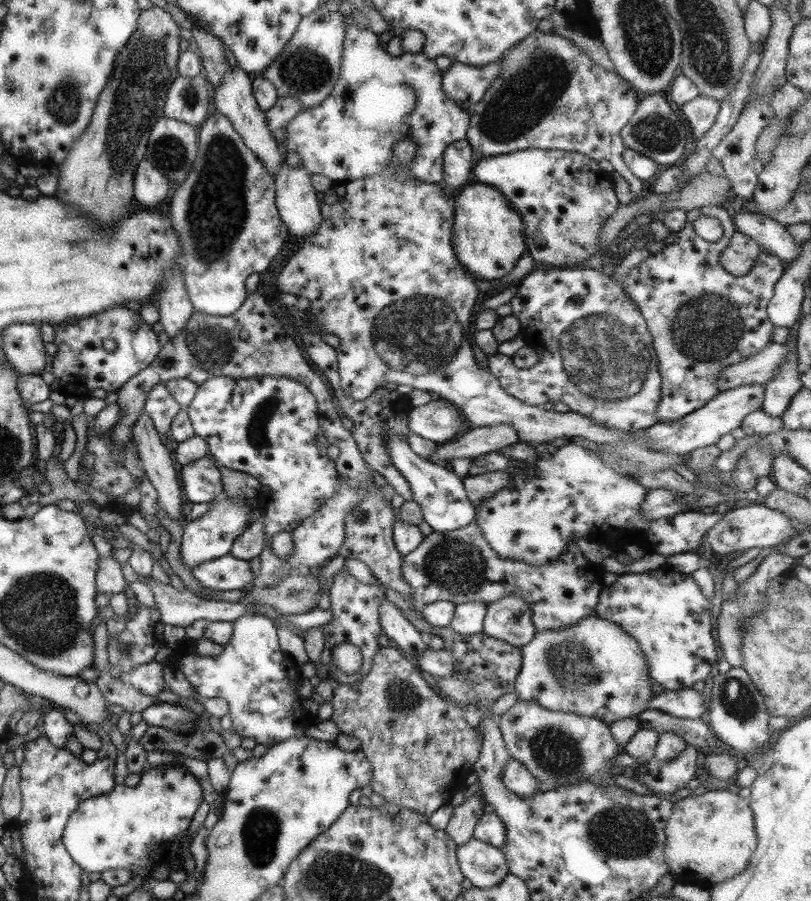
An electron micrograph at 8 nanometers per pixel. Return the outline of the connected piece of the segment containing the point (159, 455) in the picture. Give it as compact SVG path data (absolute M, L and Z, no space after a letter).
M146 414L139 415L130 429L132 430L131 440L135 443L138 452L138 462L141 462L144 475L157 492L156 504L165 512L167 518L178 521L181 514L182 491L179 489L179 482L175 482L177 472L173 467L173 460L169 458L169 452L161 443L162 436L154 429L151 419Z

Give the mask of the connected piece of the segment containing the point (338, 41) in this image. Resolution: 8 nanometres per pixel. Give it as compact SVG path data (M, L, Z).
M320 4L309 16L299 21L292 38L283 46L283 51L265 67L260 77L273 84L279 97L292 96L302 104L303 109L317 106L337 84L343 40L344 18L341 13L329 12L324 4Z

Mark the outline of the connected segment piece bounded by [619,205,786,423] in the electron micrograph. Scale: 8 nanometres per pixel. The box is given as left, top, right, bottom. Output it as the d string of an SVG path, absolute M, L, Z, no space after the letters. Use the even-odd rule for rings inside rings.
M705 205L686 211L686 219L680 231L681 238L665 244L660 252L649 254L637 266L630 268L619 284L639 309L646 329L652 336L660 372L661 398L656 410L659 423L672 422L701 408L718 393L715 380L722 368L757 354L771 342L773 324L766 315L766 306L772 297L774 283L779 280L786 267L775 255L760 249L746 274L734 276L725 271L719 265L718 258L735 230L732 213L721 206ZM701 215L719 220L723 234L718 241L705 241L693 233L691 222Z

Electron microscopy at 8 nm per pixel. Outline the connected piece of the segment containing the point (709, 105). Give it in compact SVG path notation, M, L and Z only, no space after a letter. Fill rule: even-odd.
M698 94L693 100L680 106L681 114L687 120L695 138L702 137L713 125L717 112L719 112L718 100Z

